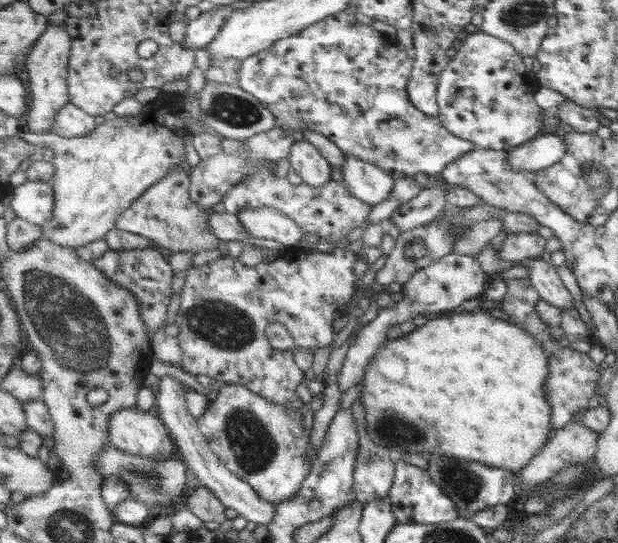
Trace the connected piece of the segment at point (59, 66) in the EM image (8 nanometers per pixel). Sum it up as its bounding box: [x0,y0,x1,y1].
[25,23,73,134]

